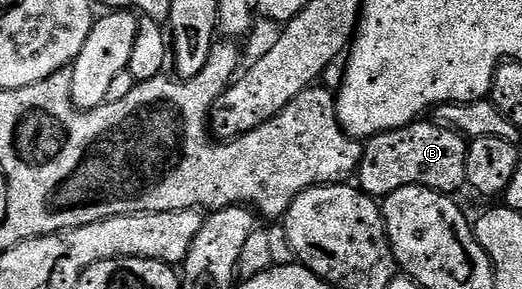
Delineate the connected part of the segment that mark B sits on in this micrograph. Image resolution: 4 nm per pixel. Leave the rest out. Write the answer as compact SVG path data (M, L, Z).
M427 118L420 119L413 124L407 124L397 130L382 132L370 137L363 144L363 157L357 173L358 187L372 198L382 198L401 190L405 186L413 186L414 184L422 188L431 188L435 192L455 194L455 191L459 187L462 189L467 182L467 171L465 170L467 146L468 141L461 133L445 130Z

